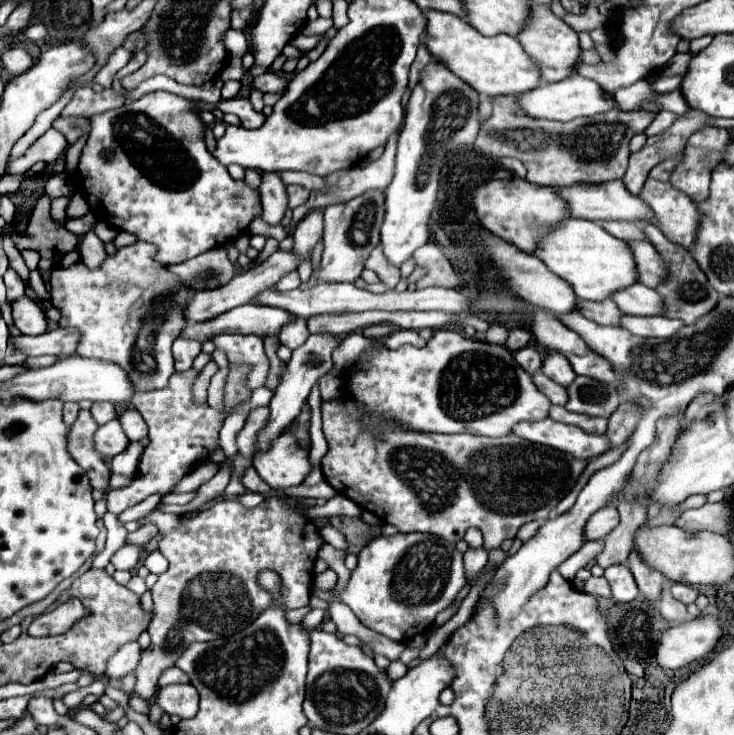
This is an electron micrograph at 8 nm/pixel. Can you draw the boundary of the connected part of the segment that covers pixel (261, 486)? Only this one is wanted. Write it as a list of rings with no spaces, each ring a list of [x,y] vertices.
[[[250,466],[246,469],[246,474],[244,474],[242,482],[244,482],[244,486],[246,486],[250,492],[258,492],[258,494],[270,492],[268,484],[264,484],[264,480],[258,476],[258,472],[256,472],[254,466]]]

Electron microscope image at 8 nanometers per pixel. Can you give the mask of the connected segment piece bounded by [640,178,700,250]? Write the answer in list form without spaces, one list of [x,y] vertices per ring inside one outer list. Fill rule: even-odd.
[[[652,178],[646,180],[640,198],[654,210],[656,226],[660,226],[664,236],[674,244],[692,250],[700,216],[696,204],[680,190],[672,188],[670,182],[658,182]]]

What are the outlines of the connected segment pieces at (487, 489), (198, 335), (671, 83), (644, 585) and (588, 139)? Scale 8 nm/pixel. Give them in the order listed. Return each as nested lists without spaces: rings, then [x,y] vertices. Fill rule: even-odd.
[[[350,398],[322,402],[322,420],[328,443],[328,452],[322,458],[322,472],[326,482],[338,490],[338,494],[354,500],[360,508],[370,510],[378,518],[384,518],[386,524],[396,526],[400,532],[426,532],[440,536],[442,540],[458,542],[470,526],[476,526],[484,536],[486,550],[500,548],[506,538],[516,538],[522,524],[548,518],[550,510],[576,486],[590,462],[572,458],[550,446],[532,444],[512,434],[502,438],[482,438],[472,434],[444,436],[406,432],[388,424],[382,436],[372,436],[366,432],[362,414]]]
[[[244,304],[236,306],[218,318],[200,324],[188,324],[182,332],[184,338],[194,338],[200,342],[210,340],[220,332],[240,332],[240,334],[256,334],[256,336],[278,336],[282,326],[292,322],[294,316],[282,308],[260,306],[260,304]]]
[[[682,76],[674,77],[658,77],[652,84],[651,87],[658,93],[670,92],[678,89],[682,82]]]
[[[636,548],[630,550],[628,566],[636,578],[636,584],[642,592],[642,596],[646,600],[650,600],[652,604],[658,604],[658,598],[660,598],[660,592],[664,586],[664,576],[658,570],[654,570],[652,566],[648,566]]]
[[[498,96],[492,102],[492,116],[482,124],[476,138],[476,148],[488,156],[504,158],[514,156],[528,168],[526,180],[542,186],[572,186],[580,182],[600,184],[608,180],[620,180],[628,168],[628,142],[634,134],[644,132],[654,120],[654,112],[638,110],[624,112],[614,108],[592,118],[572,120],[568,124],[532,118],[518,106],[518,96]],[[578,132],[578,138],[576,138]]]

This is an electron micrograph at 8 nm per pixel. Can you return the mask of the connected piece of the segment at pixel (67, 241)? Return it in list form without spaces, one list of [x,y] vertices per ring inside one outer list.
[[[42,194],[32,210],[28,228],[24,234],[18,234],[14,226],[8,226],[12,242],[18,250],[32,248],[40,252],[40,270],[52,270],[60,264],[62,256],[76,248],[78,238],[68,232],[64,226],[58,226],[50,218],[50,196]]]

